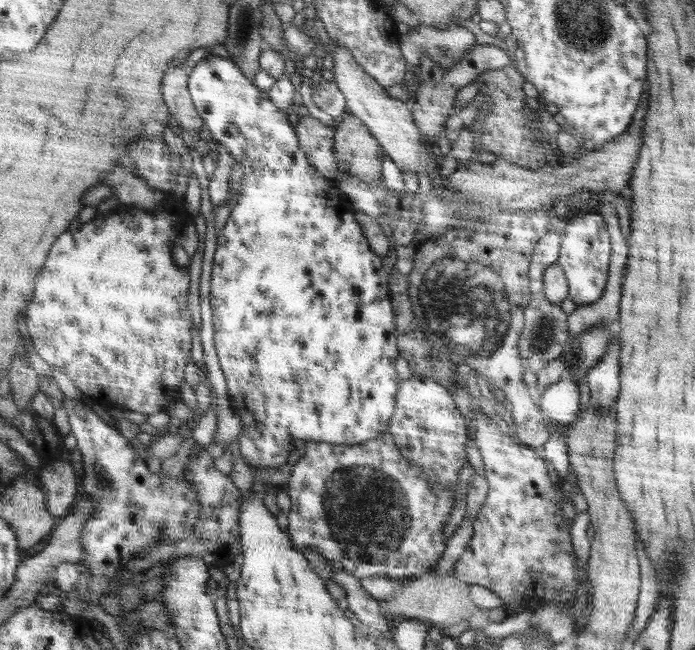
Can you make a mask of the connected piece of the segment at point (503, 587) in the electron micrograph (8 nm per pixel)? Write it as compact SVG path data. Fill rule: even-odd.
M454 383L452 396L456 406L459 406L475 428L474 442L484 461L485 477L489 486L486 501L473 522L472 539L454 566L454 576L468 585L484 586L502 600L504 608L513 608L519 612L533 611L539 607L562 610L562 605L570 603L573 609L569 614L575 620L575 629L583 628L591 614L589 604L586 604L586 599L590 596L590 590L586 589L590 589L590 584L587 575L577 579L579 576L576 575L574 564L576 556L572 546L571 527L565 526L562 516L564 499L569 498L569 501L573 502L571 496L564 496L565 485L557 487L553 483L541 451L524 447L512 433L504 434L496 420L489 419L481 407L479 410L473 409L472 394L466 387Z

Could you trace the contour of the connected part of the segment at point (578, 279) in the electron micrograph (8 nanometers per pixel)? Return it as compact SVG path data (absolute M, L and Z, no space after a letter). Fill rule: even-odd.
M591 214L570 216L560 227L562 249L557 262L561 264L569 286L569 299L577 306L589 305L603 296L608 276L610 258L610 239L602 218L592 218Z

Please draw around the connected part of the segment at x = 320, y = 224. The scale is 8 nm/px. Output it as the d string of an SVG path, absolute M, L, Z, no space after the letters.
M206 56L192 69L188 77L188 88L200 118L203 118L206 127L214 141L223 144L232 158L243 168L240 182L240 196L238 202L232 207L231 215L226 224L218 227L217 247L214 255L211 275L211 309L214 324L214 342L219 358L219 365L227 382L231 396L241 394L244 397L244 408L236 408L235 413L241 416L241 433L237 436L240 454L250 468L274 468L286 463L288 452L294 448L294 440L301 438L305 441L330 442L342 445L358 445L371 441L384 433L390 424L390 418L395 412L395 398L398 396L400 378L396 374L397 323L386 272L382 270L380 257L371 248L363 230L360 230L358 221L350 219L342 222L342 212L330 210L332 198L326 196L326 180L320 178L298 146L298 139L293 126L284 112L278 112L276 104L271 101L268 94L260 91L250 80L240 73L231 60L224 60L220 56Z

